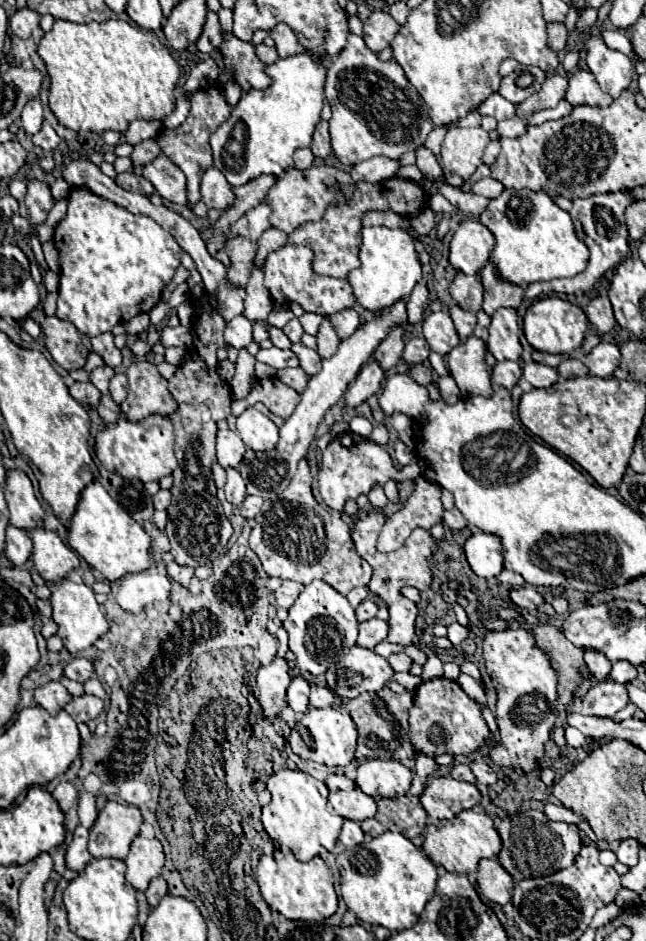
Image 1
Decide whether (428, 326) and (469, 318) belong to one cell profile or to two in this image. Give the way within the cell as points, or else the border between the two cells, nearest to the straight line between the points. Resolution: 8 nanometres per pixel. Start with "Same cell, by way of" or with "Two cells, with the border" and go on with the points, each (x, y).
Two cells, with the border (448, 310), (450, 312), (451, 319), (453, 319), (455, 329), (457, 330), (457, 333), (459, 334), (460, 340), (462, 342)

